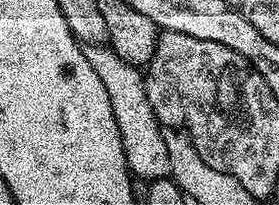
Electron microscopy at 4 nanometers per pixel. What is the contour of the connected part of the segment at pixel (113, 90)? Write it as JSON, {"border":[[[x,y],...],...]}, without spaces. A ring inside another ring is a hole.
{"border":[[[106,44],[85,45],[84,51],[87,63],[95,67],[95,75],[99,75],[107,90],[107,99],[111,99],[111,111],[115,111],[115,123],[119,123],[130,174],[142,183],[166,180],[171,171],[171,158],[167,155],[167,143],[163,143],[163,126],[155,111],[151,111],[151,103],[147,103],[144,72],[131,63],[123,63]]]}

